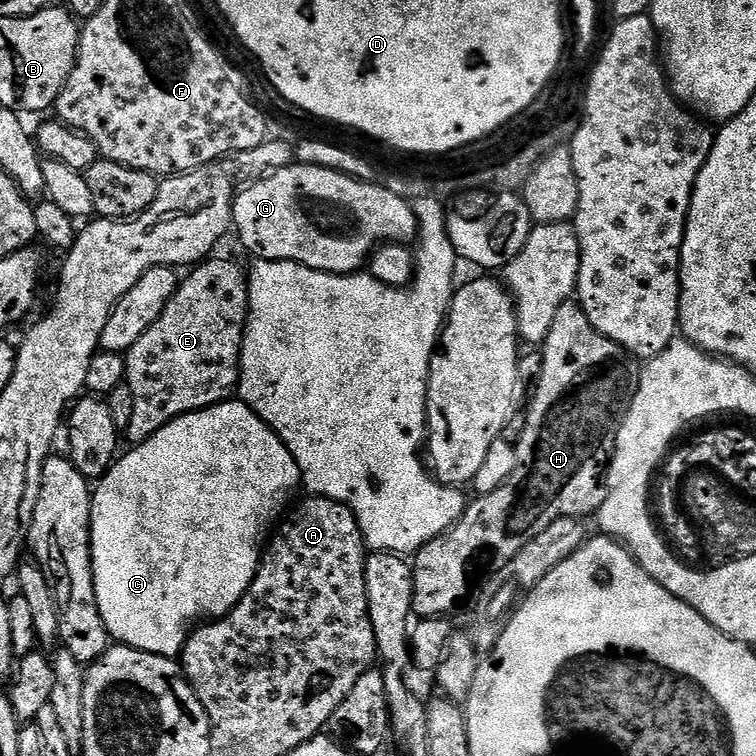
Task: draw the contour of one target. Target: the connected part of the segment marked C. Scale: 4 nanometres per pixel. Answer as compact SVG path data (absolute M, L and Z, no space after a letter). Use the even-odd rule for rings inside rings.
M229 398L219 404L211 404L210 407L197 412L187 412L185 416L180 416L177 420L172 420L166 426L162 426L162 430L158 430L149 440L135 445L131 449L133 452L128 452L125 456L123 453L112 467L99 477L97 484L100 485L97 488L95 485L92 492L92 526L90 529L92 534L90 545L92 550L92 587L90 591L94 597L94 608L98 613L99 623L113 641L143 652L153 652L159 656L179 657L184 650L184 643L188 641L190 629L201 622L219 620L221 616L228 615L238 601L244 597L250 582L256 577L262 555L260 531L268 527L271 529L273 527L272 519L276 515L279 517L289 507L288 495L295 490L296 484L298 488L301 478L290 450L276 437L276 433L260 419L255 407L249 406L247 403L244 404L239 404L235 398Z

